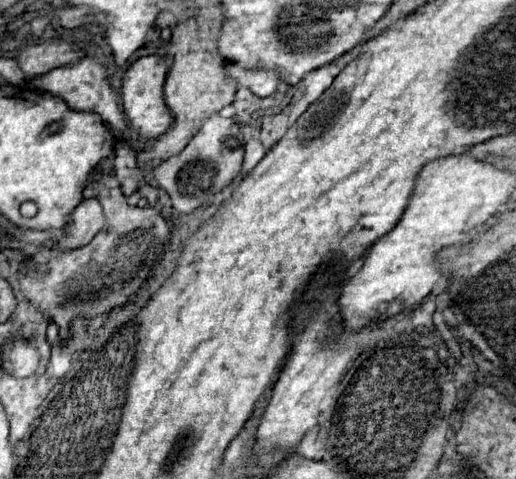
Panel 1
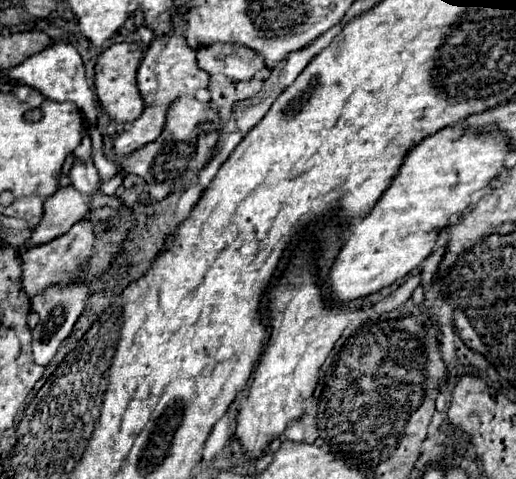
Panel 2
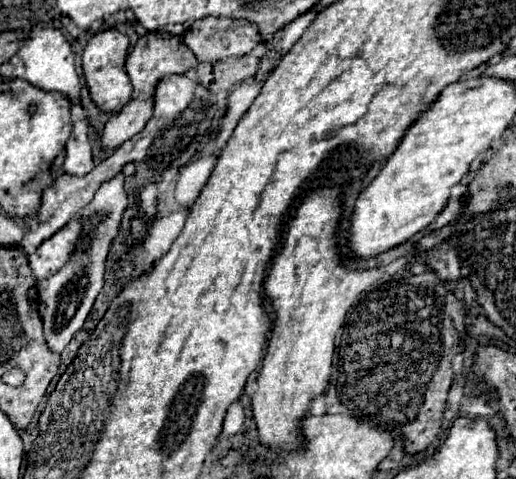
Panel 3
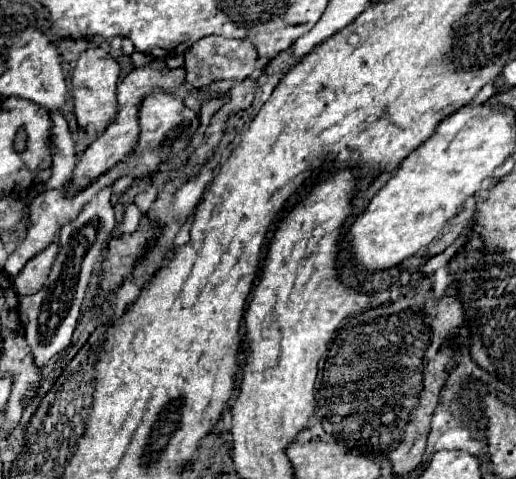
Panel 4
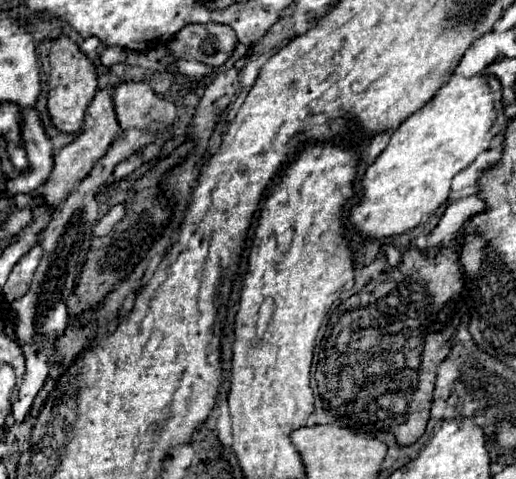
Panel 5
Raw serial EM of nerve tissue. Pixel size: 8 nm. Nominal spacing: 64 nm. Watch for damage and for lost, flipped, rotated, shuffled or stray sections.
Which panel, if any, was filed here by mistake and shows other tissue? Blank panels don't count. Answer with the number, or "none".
none

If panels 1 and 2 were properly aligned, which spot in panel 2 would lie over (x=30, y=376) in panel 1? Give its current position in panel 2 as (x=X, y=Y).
(x=11, y=365)

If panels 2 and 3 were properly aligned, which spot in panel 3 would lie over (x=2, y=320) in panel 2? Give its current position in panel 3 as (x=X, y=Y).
(x=10, y=314)

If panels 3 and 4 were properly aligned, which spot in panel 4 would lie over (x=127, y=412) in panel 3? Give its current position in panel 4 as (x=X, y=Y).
(x=105, y=432)

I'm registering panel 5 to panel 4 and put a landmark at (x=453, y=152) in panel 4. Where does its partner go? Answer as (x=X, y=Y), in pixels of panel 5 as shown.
(x=435, y=129)

